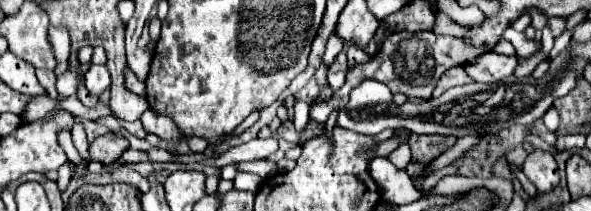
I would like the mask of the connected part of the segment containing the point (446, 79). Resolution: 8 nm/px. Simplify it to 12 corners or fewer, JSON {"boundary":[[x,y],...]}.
{"boundary":[[464,67],[448,69],[434,91],[434,97],[456,85],[466,85],[472,79]]}

